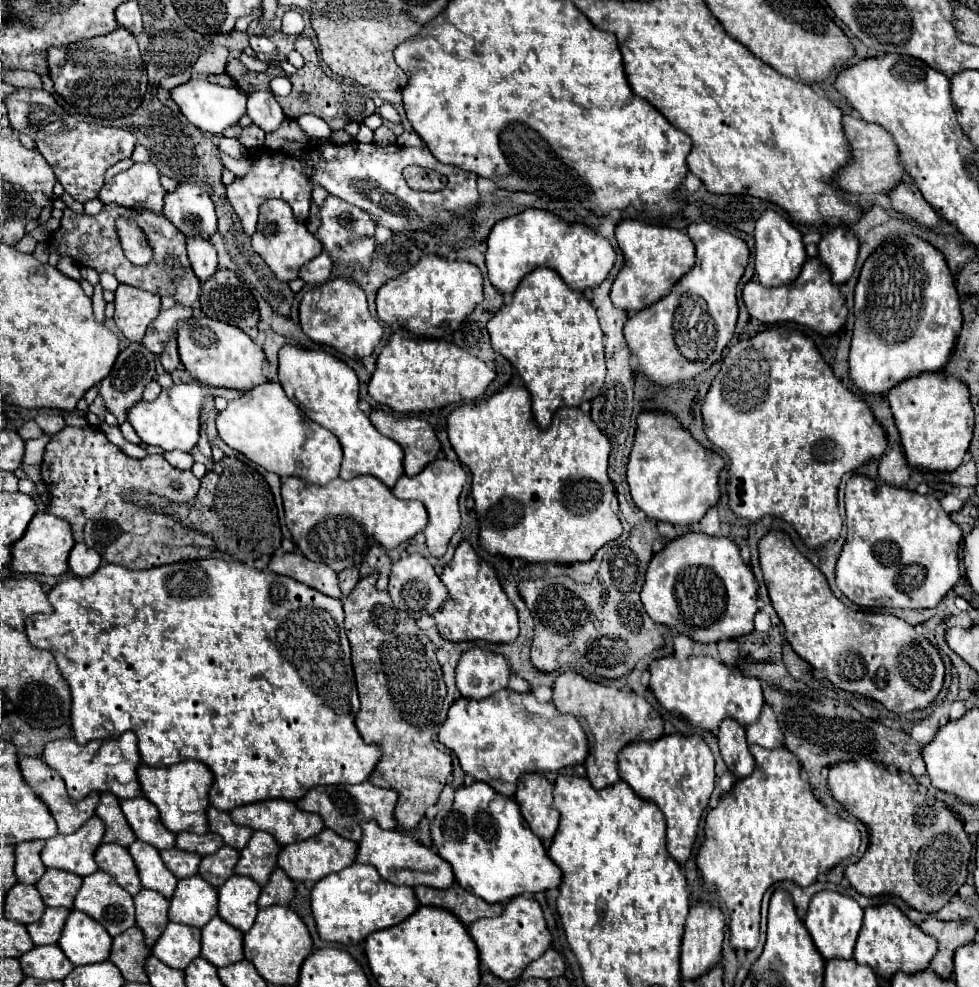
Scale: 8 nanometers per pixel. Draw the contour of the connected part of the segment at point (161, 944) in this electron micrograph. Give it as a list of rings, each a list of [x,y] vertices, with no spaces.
[[[170,922],[154,944],[152,954],[170,968],[184,970],[196,956],[200,956],[200,930]]]

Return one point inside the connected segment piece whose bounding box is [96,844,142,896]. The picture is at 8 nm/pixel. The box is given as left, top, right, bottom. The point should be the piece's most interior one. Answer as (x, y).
(116, 860)

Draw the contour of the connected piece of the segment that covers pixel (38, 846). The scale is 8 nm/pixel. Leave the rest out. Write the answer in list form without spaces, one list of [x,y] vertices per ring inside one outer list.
[[[44,840],[22,842],[16,846],[16,876],[20,884],[36,884],[46,872],[46,866],[40,860]]]

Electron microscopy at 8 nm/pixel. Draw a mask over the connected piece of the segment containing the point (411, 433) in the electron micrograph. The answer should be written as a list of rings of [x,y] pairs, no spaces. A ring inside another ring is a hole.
[[[370,410],[370,420],[380,434],[398,442],[404,450],[404,472],[416,476],[440,452],[432,426],[416,416],[394,416],[384,410]]]

